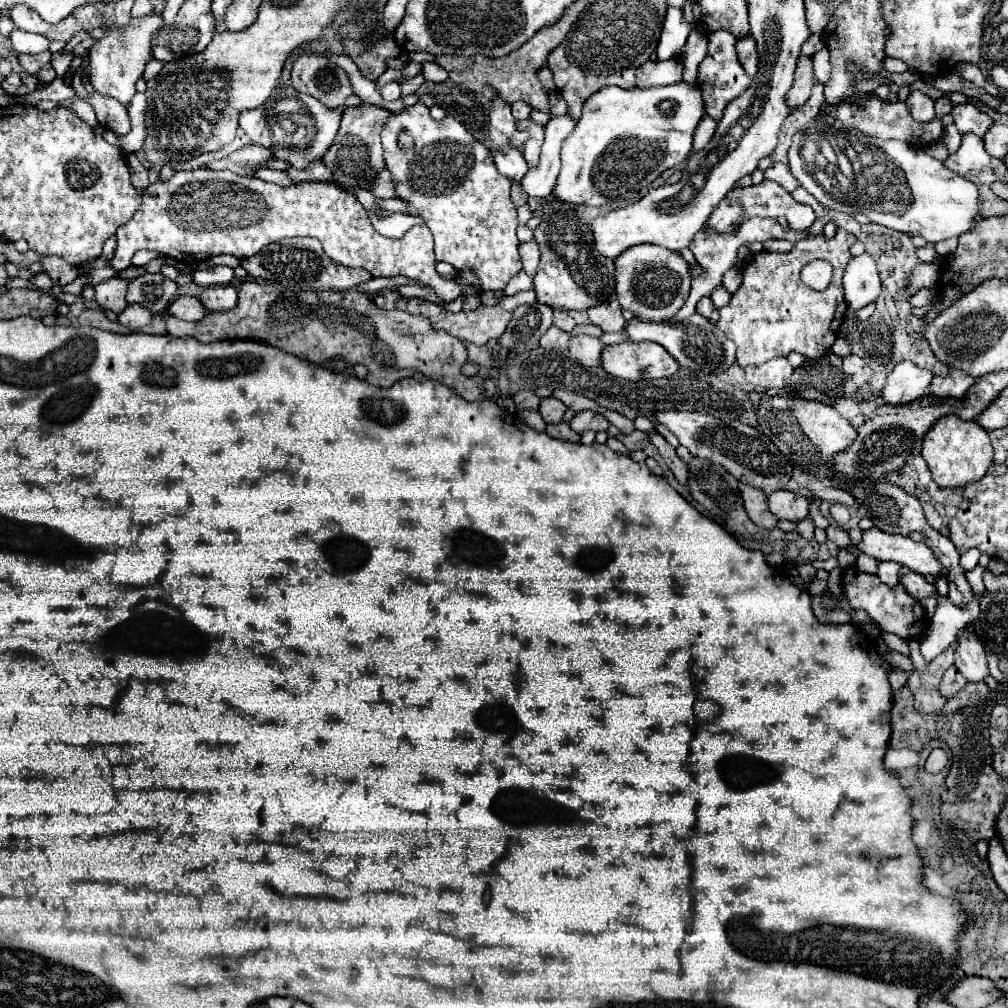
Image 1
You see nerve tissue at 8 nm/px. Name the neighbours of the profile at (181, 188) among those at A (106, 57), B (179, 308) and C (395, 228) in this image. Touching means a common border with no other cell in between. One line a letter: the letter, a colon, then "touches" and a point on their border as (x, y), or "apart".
A: apart
B: apart
C: touches (387, 236)

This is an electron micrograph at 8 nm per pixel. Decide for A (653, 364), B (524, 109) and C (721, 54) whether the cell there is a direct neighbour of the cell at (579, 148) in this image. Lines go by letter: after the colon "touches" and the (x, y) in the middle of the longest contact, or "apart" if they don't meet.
A: apart
B: apart
C: touches (702, 96)

